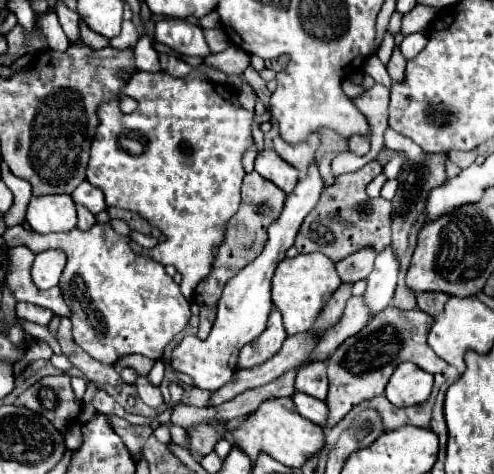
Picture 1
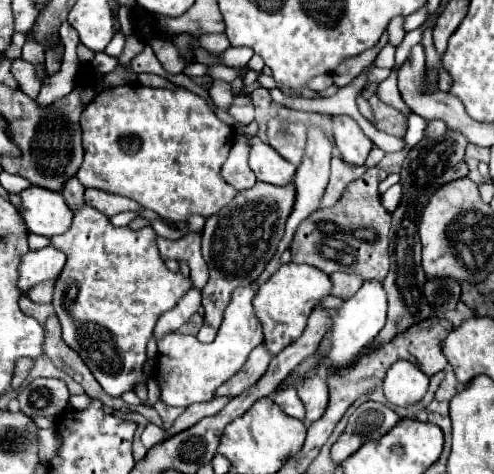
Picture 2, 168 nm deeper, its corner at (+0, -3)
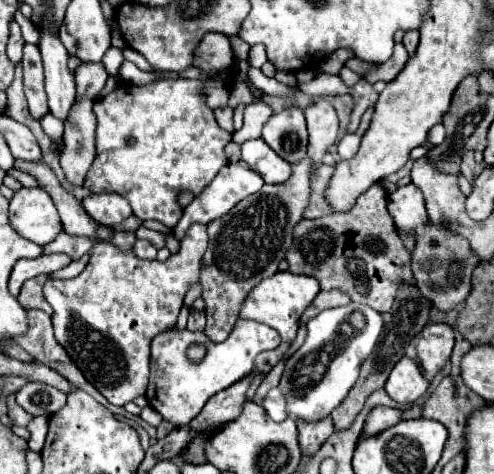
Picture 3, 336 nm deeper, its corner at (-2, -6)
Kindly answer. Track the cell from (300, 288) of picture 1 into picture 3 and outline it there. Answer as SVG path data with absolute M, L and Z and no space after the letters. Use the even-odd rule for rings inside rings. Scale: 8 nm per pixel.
M277 271L273 277L267 277L265 281L261 281L245 299L239 317L243 319L253 319L259 321L263 325L273 327L279 335L281 335L281 343L279 347L271 349L271 351L263 351L261 355L257 355L255 359L255 367L259 373L269 373L281 359L283 355L289 351L289 345L295 341L297 329L299 329L299 319L303 315L303 311L313 303L313 299L317 297L317 293L321 291L321 285L315 277L311 275L295 275L291 271Z

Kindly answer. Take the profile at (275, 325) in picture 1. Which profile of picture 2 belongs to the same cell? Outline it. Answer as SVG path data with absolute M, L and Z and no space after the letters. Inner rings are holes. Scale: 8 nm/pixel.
M261 344L259 348L255 348L251 352L251 356L243 364L243 368L231 380L227 380L227 384L223 384L223 388L219 388L219 392L215 392L215 396L235 398L235 396L243 394L247 388L251 388L265 374L269 362L271 362L271 354L267 354L265 346Z

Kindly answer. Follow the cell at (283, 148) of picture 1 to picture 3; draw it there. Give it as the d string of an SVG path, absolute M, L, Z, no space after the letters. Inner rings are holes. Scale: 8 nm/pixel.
M293 107L269 117L263 127L263 141L289 163L297 163L307 151L307 127L303 111Z

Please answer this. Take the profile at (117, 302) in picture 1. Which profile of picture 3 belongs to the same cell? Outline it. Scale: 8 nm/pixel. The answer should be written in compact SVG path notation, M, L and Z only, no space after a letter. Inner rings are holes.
M15 159L13 163L15 169L25 171L33 175L39 183L41 189L45 189L57 205L57 211L63 221L63 229L67 235L73 237L87 237L93 241L91 247L91 257L83 273L75 279L67 281L47 281L43 285L43 295L53 307L53 329L57 341L65 347L69 357L77 363L77 367L83 371L83 375L101 391L101 395L113 403L113 405L125 405L129 401L135 401L137 397L145 395L150 375L151 339L159 335L161 331L169 329L175 325L179 309L183 305L183 297L189 291L191 285L199 283L199 263L207 247L207 227L205 225L193 225L187 231L187 239L181 241L181 251L177 255L171 255L165 263L163 261L147 261L139 259L133 249L121 249L113 245L111 241L105 241L97 235L97 223L93 217L85 211L83 203L71 195L57 179L53 169L45 161L25 161L25 159Z

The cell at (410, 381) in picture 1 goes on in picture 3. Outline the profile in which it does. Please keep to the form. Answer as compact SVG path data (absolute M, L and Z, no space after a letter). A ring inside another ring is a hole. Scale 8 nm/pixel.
M401 357L397 361L385 383L385 391L389 393L389 397L403 405L411 405L419 397L423 397L427 387L429 381L421 375L419 365L409 357Z

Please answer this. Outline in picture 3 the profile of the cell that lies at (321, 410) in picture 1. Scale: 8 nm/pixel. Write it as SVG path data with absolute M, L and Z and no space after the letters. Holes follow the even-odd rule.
M279 387L269 391L269 395L263 399L261 405L273 421L285 421L289 417L287 415L287 401L285 401L285 395L281 393Z

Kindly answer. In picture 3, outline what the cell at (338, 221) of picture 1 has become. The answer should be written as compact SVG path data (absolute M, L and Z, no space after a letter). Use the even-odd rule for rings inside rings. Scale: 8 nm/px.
M381 181L373 183L365 193L361 193L355 207L345 213L331 213L327 217L311 221L301 219L301 223L297 223L293 231L293 245L287 251L287 261L291 273L313 275L319 279L321 289L341 289L347 295L351 295L351 301L365 303L381 313L389 311L389 307L393 305L399 283L415 281L409 267L409 253L405 251L397 235L393 217L387 211L387 189L383 187Z

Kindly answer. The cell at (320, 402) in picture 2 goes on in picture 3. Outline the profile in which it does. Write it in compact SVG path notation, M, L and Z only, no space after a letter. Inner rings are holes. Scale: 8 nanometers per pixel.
M329 415L313 423L305 419L297 419L297 429L299 429L299 445L303 453L315 455L317 449L325 443L325 439L333 433L333 419Z

